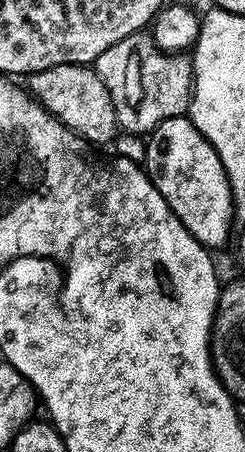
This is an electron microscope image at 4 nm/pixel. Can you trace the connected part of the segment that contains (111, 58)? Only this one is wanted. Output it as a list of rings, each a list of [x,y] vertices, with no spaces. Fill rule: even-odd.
[[[141,31],[114,43],[114,47],[106,47],[102,55],[94,63],[94,68],[106,83],[106,91],[110,91],[110,99],[114,103],[114,115],[117,126],[125,133],[147,135],[158,123],[166,119],[185,116],[188,105],[192,101],[192,62],[183,52],[165,53],[155,44],[147,32]]]

